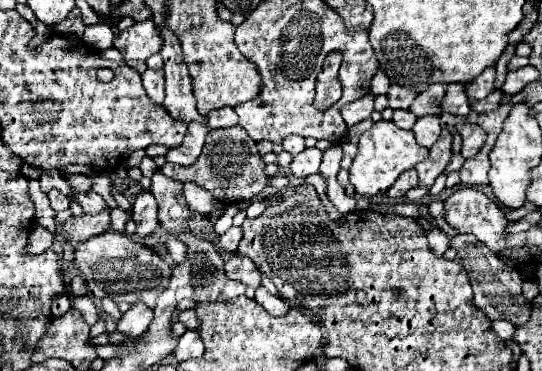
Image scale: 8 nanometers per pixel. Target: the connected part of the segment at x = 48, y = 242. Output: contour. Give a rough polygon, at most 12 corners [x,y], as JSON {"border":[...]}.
{"border":[[38,226],[30,232],[24,252],[42,254],[52,246],[54,236]]}

